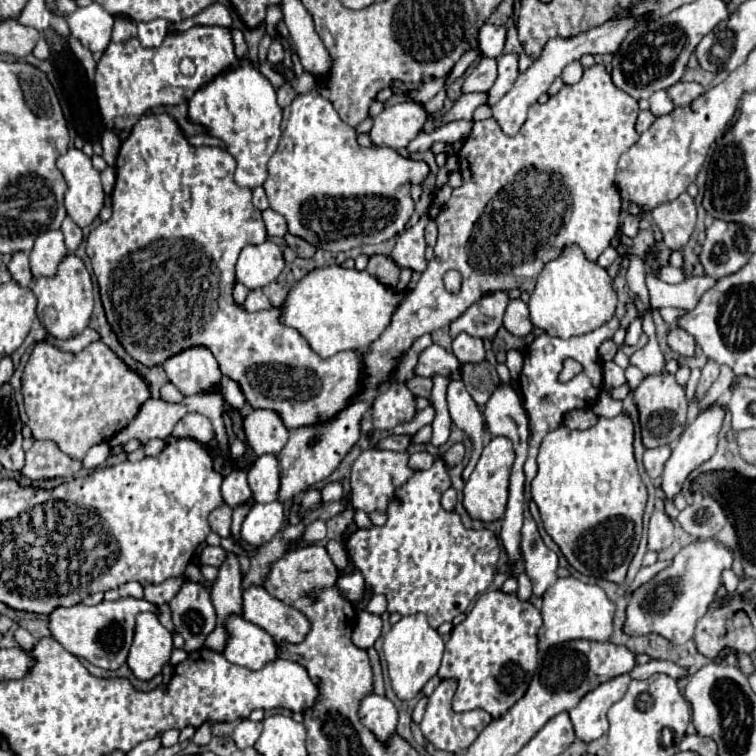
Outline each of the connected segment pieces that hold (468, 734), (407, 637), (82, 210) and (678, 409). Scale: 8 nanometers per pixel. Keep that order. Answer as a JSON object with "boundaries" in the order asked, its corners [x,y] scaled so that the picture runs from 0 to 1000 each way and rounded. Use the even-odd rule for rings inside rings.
{"boundaries":[[[[583,901],[581,903],[581,909],[573,914],[573,919],[565,927],[562,946],[560,946],[560,954],[554,959],[560,972],[562,972],[562,978],[570,980],[575,985],[575,991],[586,991],[586,993],[594,993],[594,996],[615,993],[634,975],[634,970],[642,964],[642,959],[652,951],[644,940],[636,940],[636,938],[602,943],[597,938],[597,925],[599,925],[602,909],[604,909],[602,901]]],[[[560,811],[538,813],[525,821],[517,835],[507,845],[507,861],[509,861],[509,874],[512,874],[512,888],[515,898],[520,906],[520,914],[525,917],[528,925],[546,925],[554,919],[560,906],[578,893],[583,869],[589,861],[589,851],[583,840],[565,824]]],[[[91,194],[91,200],[75,210],[75,221],[91,245],[86,255],[89,284],[104,300],[115,300],[136,274],[139,255],[134,247],[134,231],[123,221],[120,208],[99,194]]],[[[888,493],[858,496],[848,504],[840,515],[840,533],[845,538],[845,560],[848,560],[848,578],[853,591],[872,591],[872,589],[890,589],[906,567],[909,560],[909,528],[906,512],[901,512]]]]}

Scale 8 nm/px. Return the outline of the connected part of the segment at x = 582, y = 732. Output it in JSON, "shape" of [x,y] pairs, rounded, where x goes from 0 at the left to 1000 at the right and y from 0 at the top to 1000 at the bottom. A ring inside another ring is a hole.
{"shape":[[[819,893],[803,903],[795,903],[790,911],[776,917],[763,935],[753,940],[763,978],[779,983],[803,970],[803,940],[827,919],[832,901],[832,893]]]}

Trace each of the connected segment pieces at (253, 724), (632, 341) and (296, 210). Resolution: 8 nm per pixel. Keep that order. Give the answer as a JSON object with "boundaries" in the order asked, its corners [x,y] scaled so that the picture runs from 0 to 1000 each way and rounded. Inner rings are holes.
{"boundaries":[[[[321,951],[311,967],[308,967],[308,980],[316,991],[324,991],[324,988],[335,988],[337,980],[343,978],[345,972],[345,964],[348,964],[348,956],[345,954],[332,954],[332,951]]],[[[843,417],[840,425],[832,430],[832,435],[829,435],[829,446],[827,446],[827,454],[829,454],[829,456],[843,456],[845,443],[851,440],[851,438],[848,438],[848,427],[851,427],[851,422],[848,422],[848,417]]],[[[419,120],[393,126],[388,136],[374,144],[372,173],[372,187],[356,213],[356,234],[348,250],[356,274],[377,287],[385,311],[430,332],[462,332],[478,324],[501,324],[536,303],[549,282],[544,247],[560,242],[567,231],[567,218],[562,213],[530,208],[522,197],[512,194],[478,194],[470,171],[451,160],[438,134],[427,131]]]]}

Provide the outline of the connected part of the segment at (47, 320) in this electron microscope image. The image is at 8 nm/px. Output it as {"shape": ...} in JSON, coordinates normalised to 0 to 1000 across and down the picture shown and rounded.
{"shape":[[[89,337],[73,366],[52,366],[44,372],[41,385],[49,393],[49,419],[54,430],[75,448],[102,446],[115,430],[123,411],[123,374],[110,345],[99,337]]]}

